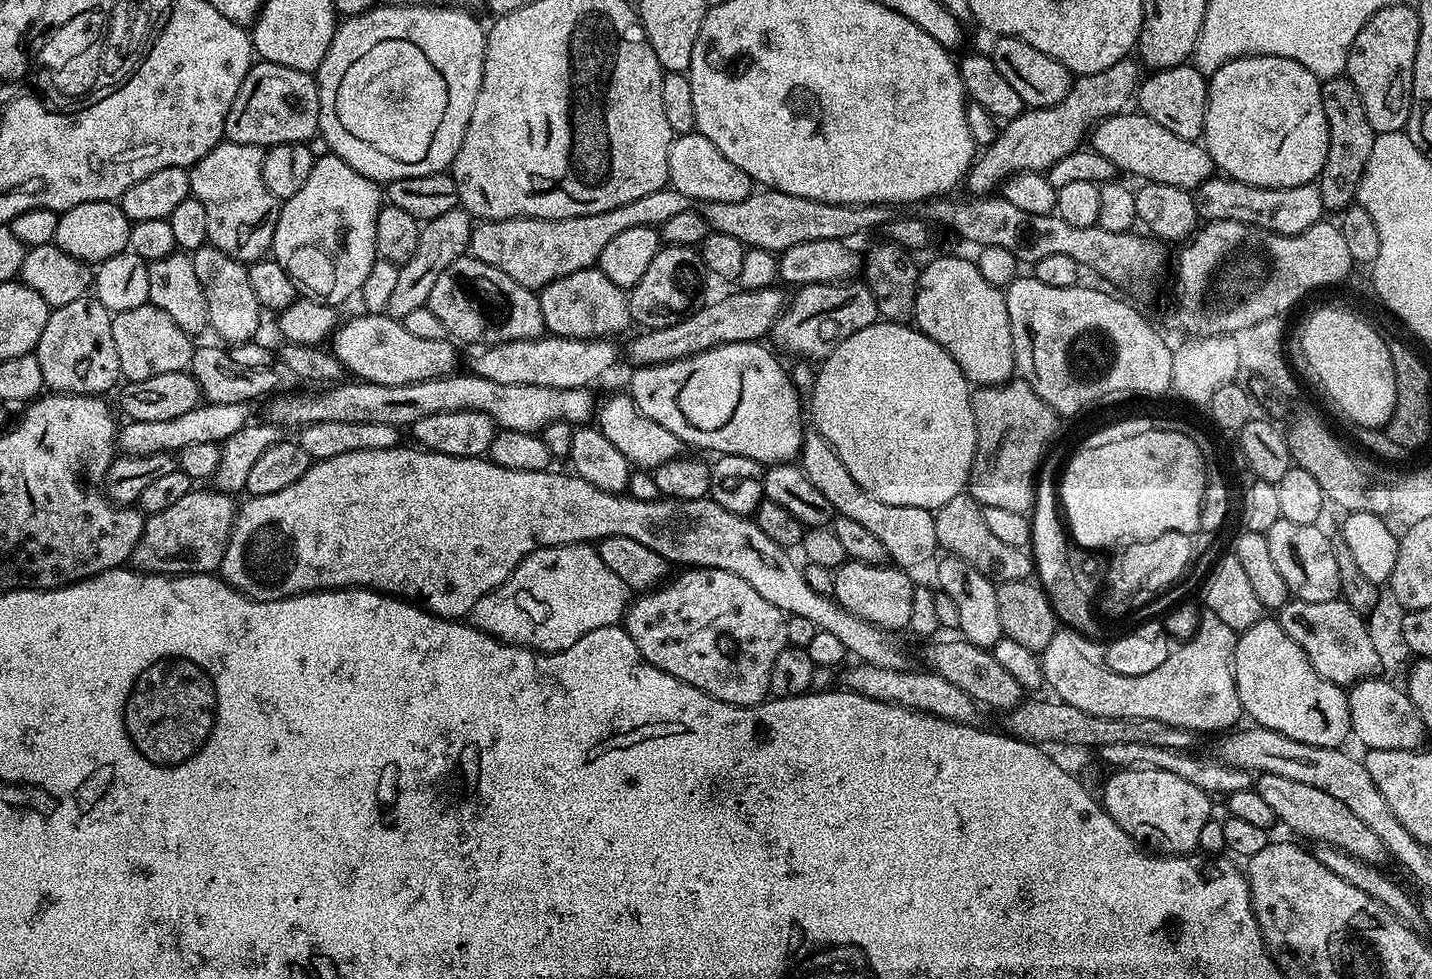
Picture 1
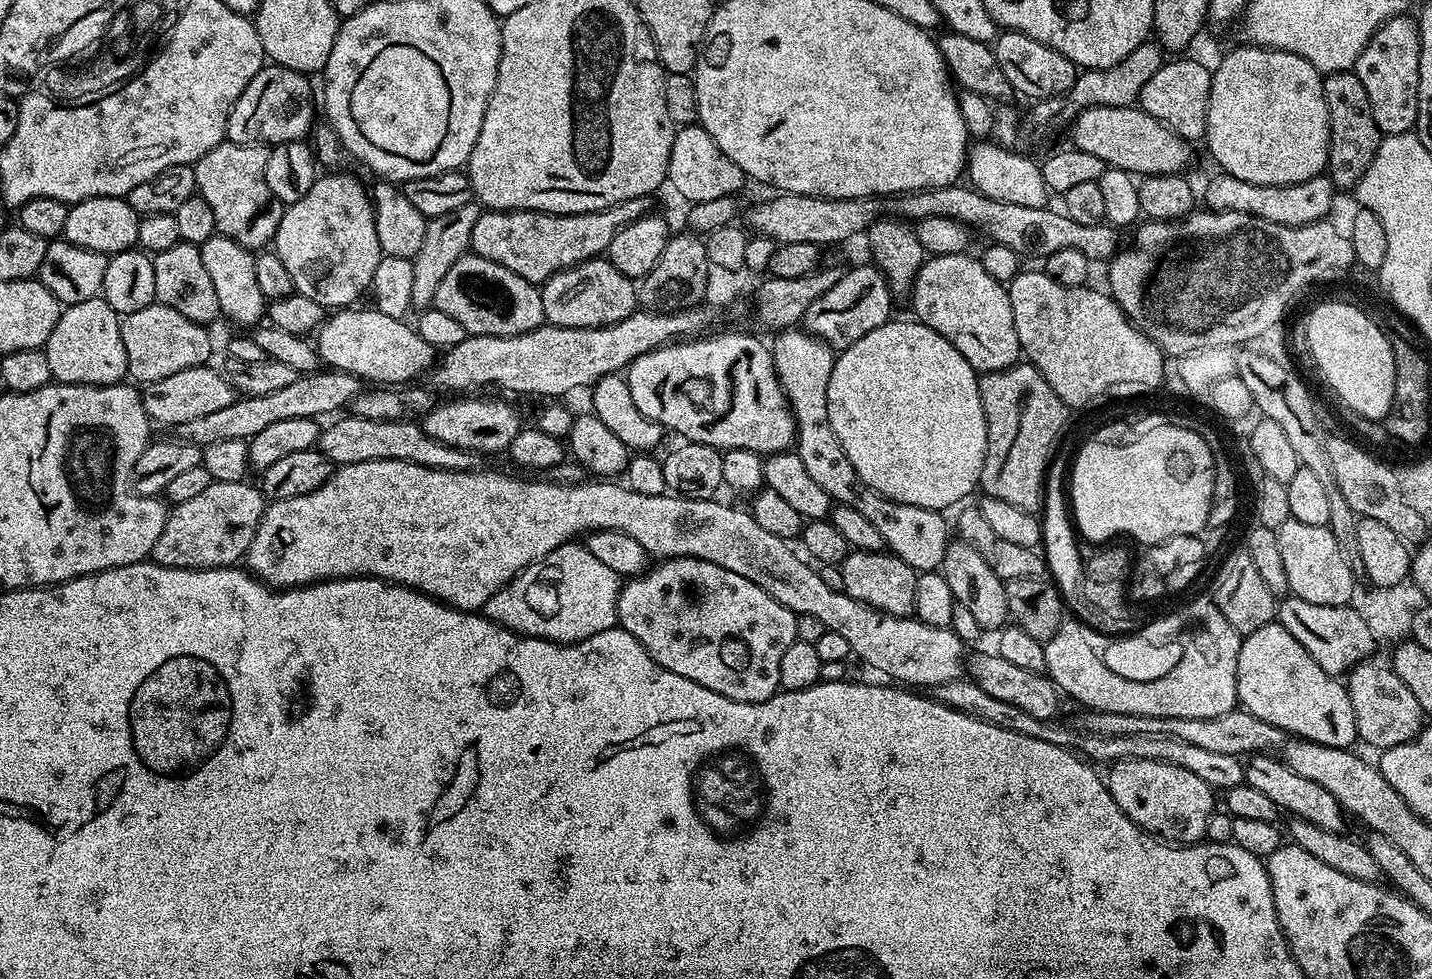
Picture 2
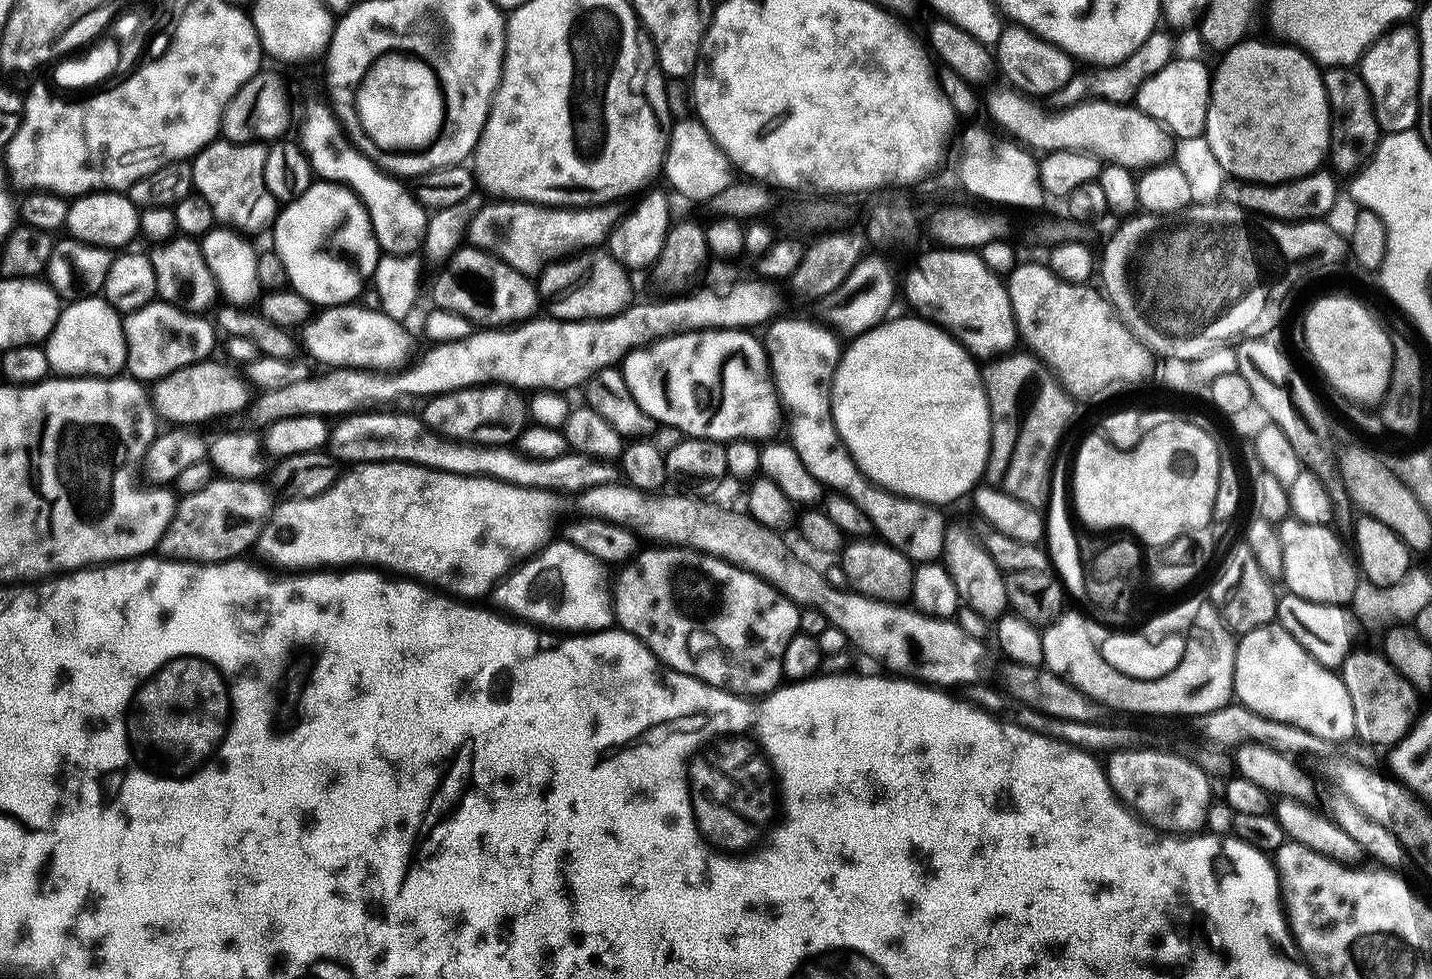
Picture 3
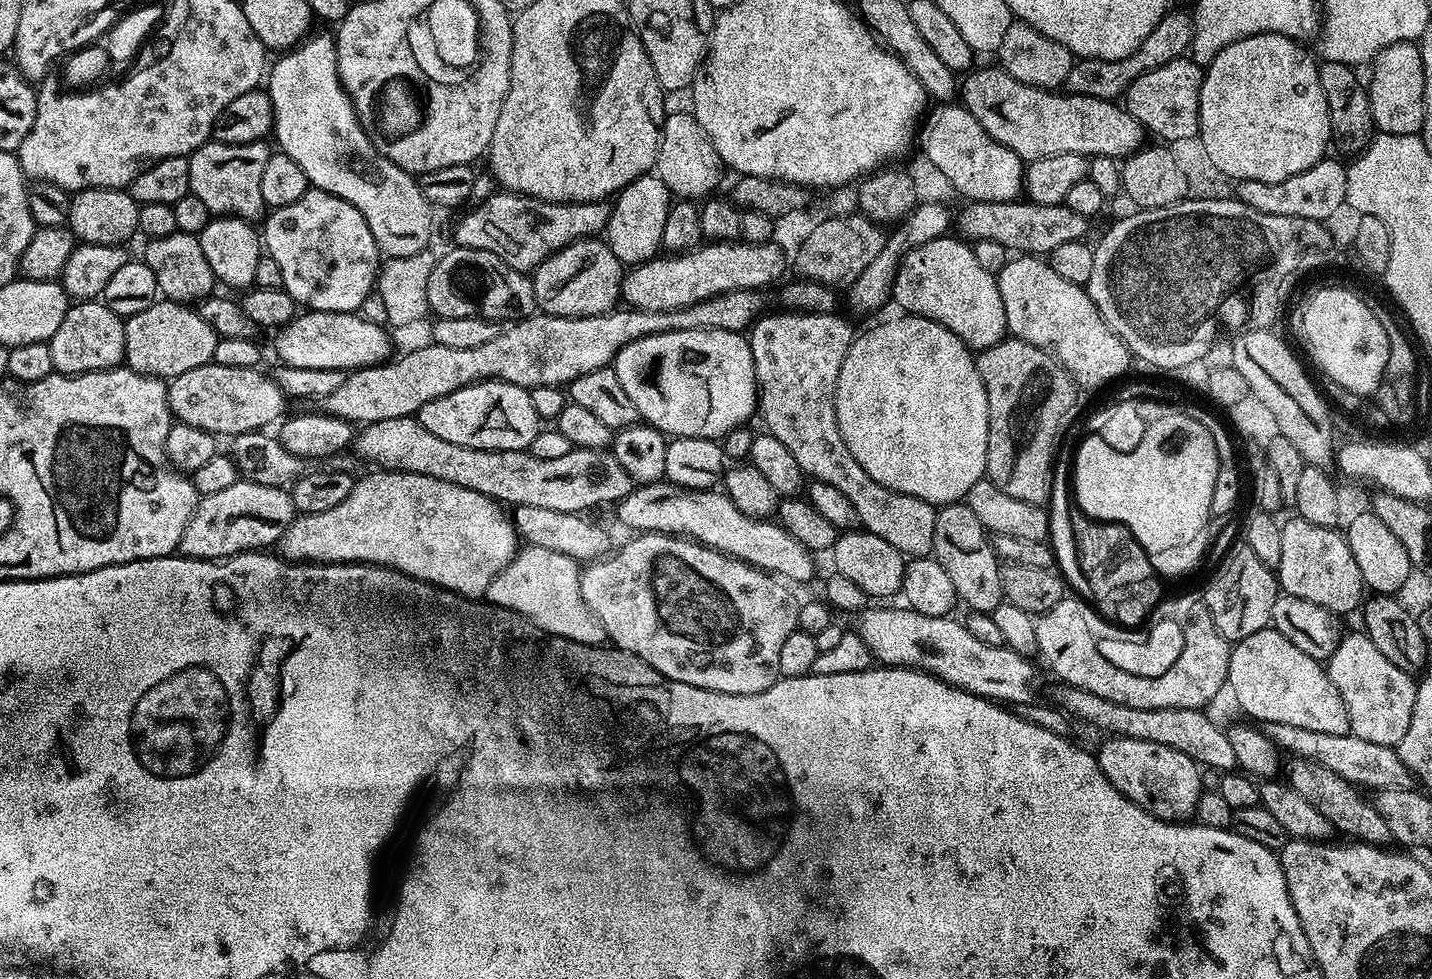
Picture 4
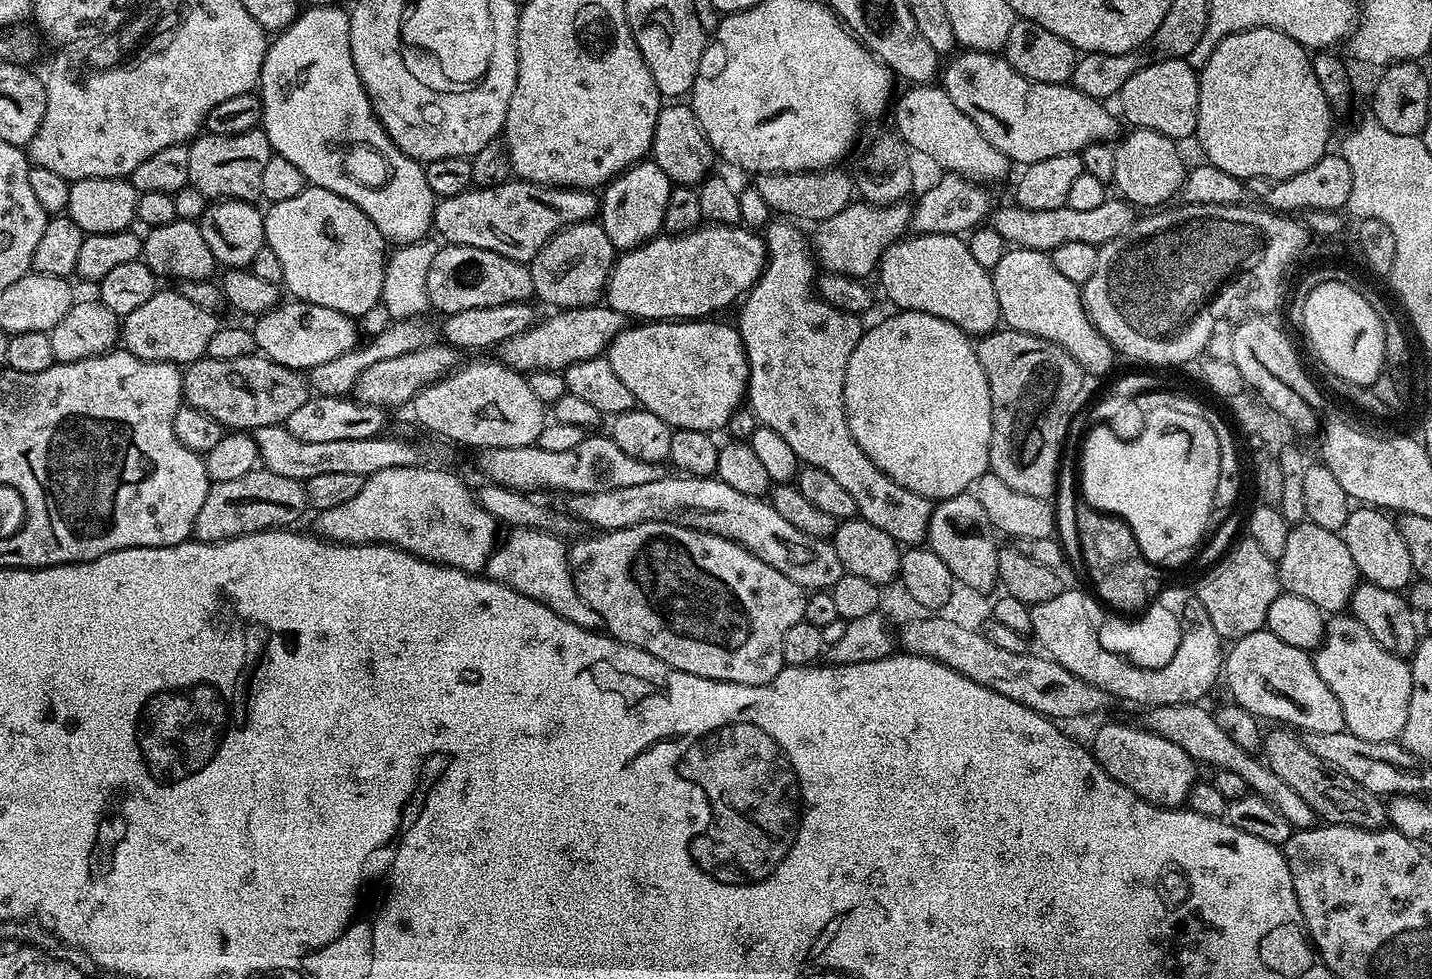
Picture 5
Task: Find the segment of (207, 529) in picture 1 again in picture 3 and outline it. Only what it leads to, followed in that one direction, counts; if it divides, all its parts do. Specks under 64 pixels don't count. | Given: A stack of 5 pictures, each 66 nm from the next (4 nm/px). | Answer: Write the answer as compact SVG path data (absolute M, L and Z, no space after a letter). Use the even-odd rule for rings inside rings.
M215 478L208 485L197 487L187 493L185 500L176 505L176 517L164 531L158 552L169 560L183 560L193 564L220 564L245 555L248 547L260 538L274 500L268 497L263 483L255 480L230 480Z

